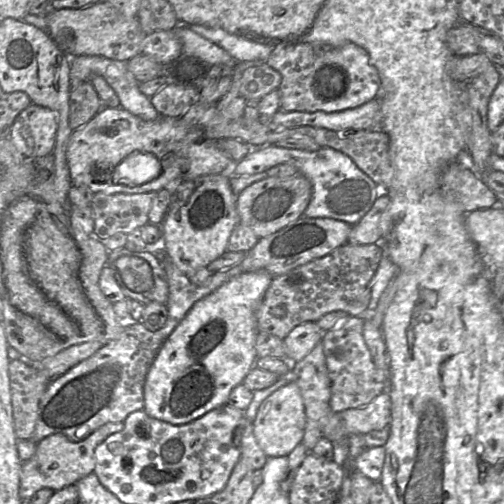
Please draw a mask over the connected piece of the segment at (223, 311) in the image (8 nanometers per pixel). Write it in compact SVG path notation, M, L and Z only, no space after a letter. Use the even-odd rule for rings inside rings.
M265 270L242 273L197 301L158 351L144 383L144 411L173 425L190 423L227 404L235 386L242 384L258 359L255 342L259 332L257 310L272 282Z

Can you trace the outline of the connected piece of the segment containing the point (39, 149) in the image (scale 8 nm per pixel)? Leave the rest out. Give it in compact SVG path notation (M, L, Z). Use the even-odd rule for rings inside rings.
M31 103L16 117L9 139L24 155L42 157L53 152L57 131L57 112Z

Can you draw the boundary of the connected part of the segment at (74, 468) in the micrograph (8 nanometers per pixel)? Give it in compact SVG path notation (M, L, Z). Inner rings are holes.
M124 422L107 423L96 429L88 437L81 441L72 441L63 434L53 434L45 437L37 443L33 457L21 462L21 476L19 496L21 500L30 498L42 488L50 488L53 491L61 490L94 472L96 465L95 449L110 435L124 428Z

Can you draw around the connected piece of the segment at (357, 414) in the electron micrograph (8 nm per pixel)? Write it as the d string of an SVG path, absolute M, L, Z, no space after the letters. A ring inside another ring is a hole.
M384 391L363 407L348 409L337 414L347 435L364 435L387 428L391 419L389 394Z

